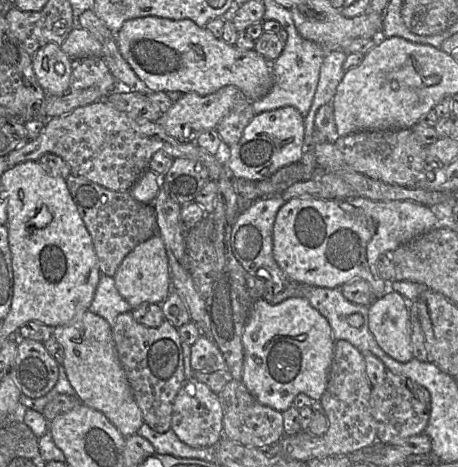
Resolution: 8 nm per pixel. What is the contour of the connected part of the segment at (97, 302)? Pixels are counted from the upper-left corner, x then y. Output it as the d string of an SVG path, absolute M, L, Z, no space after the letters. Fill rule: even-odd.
M101 274L89 311L103 317L113 328L119 314L131 312L132 307L115 286L114 277Z

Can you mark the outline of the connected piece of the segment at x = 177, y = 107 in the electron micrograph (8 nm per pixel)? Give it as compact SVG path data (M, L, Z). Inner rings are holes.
M225 86L215 93L205 96L193 92L184 93L177 101L173 102L166 113L161 114L156 122L178 142L190 143L194 142L202 132L216 129L219 121L238 104L249 102L252 101L249 101L242 91L235 86Z

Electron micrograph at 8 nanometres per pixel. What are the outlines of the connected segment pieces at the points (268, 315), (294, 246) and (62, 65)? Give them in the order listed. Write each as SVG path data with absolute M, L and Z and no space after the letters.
M290 297L278 304L271 304L266 299L260 298L255 300L244 331L242 334L242 343L244 347L244 364L243 364L243 376L242 382L248 389L248 391L263 405L269 406L278 411L285 411L293 404L294 398L304 393L309 396L313 401L319 401L327 387L330 368L334 357L334 347L336 340L333 337L332 328L328 320L315 309L310 302L303 297Z
M363 196L346 199L295 197L278 211L273 228L273 254L283 272L292 280L318 287L336 288L353 281L366 280L374 296L382 297L389 282L379 274L377 263L381 255L390 254L401 245L436 226L436 216L430 206L413 201L375 201Z
M48 43L32 57L33 71L47 95L63 96L69 90L72 60L55 43Z

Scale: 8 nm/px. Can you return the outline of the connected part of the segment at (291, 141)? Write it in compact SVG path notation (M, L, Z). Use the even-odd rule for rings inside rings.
M292 106L256 114L245 127L240 140L225 148L224 163L238 178L263 180L280 168L298 162L304 153L304 117Z

